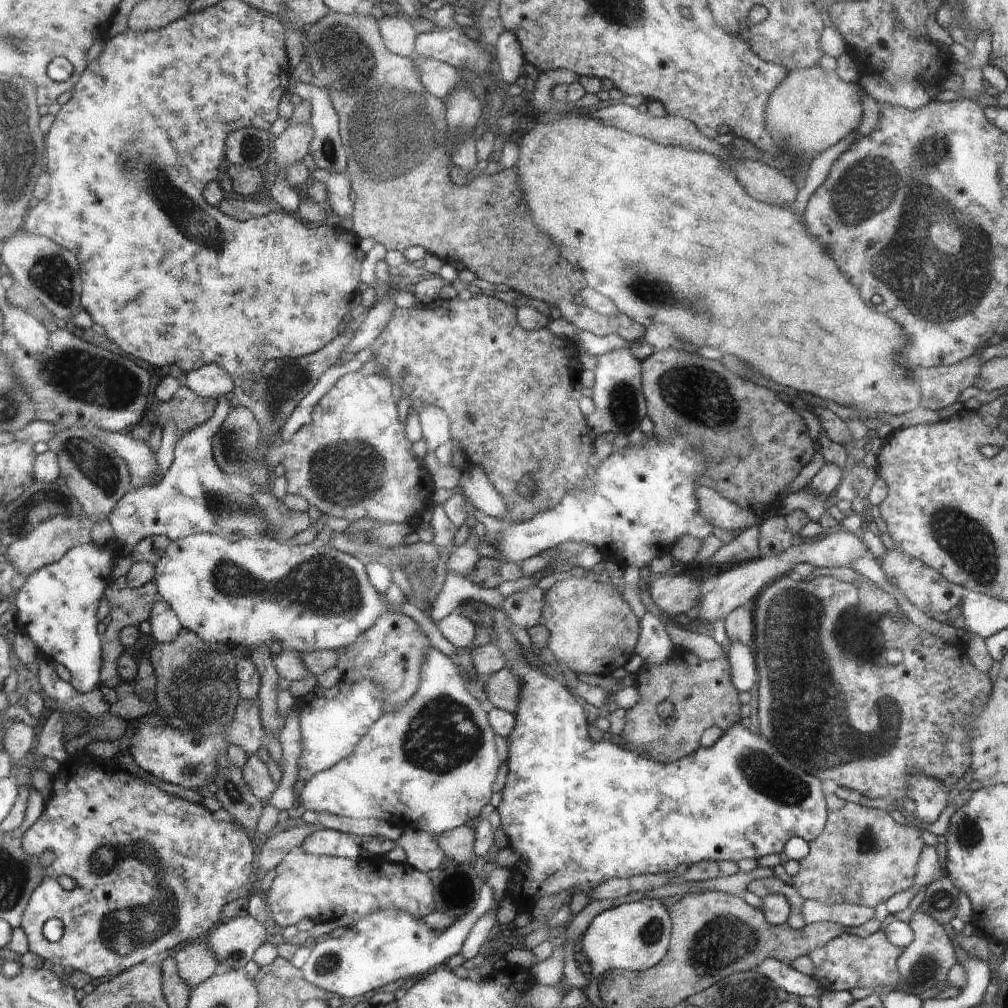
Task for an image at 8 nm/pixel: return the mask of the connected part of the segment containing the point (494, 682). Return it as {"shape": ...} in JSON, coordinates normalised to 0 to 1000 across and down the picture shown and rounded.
{"shape":[[[500,662],[489,670],[477,674],[480,677],[482,697],[486,701],[503,704],[512,710],[517,694],[518,676],[516,671],[510,665]]]}

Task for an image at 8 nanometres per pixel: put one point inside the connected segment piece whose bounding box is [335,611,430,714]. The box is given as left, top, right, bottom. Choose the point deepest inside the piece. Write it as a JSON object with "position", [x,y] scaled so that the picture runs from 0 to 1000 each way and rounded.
{"position":[387,649]}

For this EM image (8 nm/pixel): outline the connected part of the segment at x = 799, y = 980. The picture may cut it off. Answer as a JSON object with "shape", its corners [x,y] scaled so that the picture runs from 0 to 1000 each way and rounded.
{"shape":[[[763,950],[748,961],[750,965],[763,970],[771,979],[780,982],[782,986],[794,989],[813,989],[814,978],[807,969],[792,964],[784,957],[778,956],[769,950]]]}

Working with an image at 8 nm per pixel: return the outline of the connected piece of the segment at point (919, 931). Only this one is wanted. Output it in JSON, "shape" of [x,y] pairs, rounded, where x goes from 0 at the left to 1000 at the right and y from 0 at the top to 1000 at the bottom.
{"shape":[[[907,900],[902,918],[907,931],[889,952],[891,968],[895,972],[895,976],[891,976],[890,981],[899,986],[912,988],[915,984],[937,976],[942,960],[949,955],[949,950],[944,938],[945,934],[940,929],[939,923],[925,909]]]}

